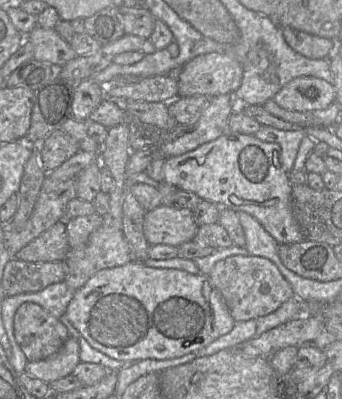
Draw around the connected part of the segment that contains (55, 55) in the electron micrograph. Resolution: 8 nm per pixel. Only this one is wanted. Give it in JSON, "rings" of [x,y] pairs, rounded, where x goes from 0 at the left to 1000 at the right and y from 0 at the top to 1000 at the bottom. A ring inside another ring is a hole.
{"rings":[[[102,65],[76,90],[96,115],[96,145],[108,153],[184,165],[225,143],[225,135],[158,70]]]}

